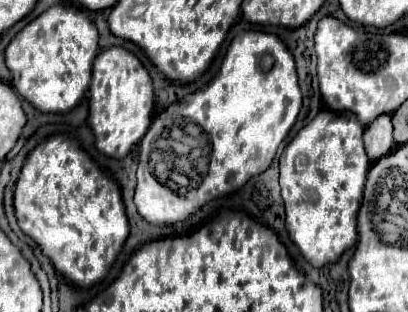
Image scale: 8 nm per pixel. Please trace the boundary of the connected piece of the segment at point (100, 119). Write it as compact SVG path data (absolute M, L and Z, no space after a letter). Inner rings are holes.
M122 47L104 49L94 61L90 83L88 123L94 131L94 147L112 159L124 159L132 151L132 147L146 135L146 129L152 123L152 109L152 79L138 57Z

